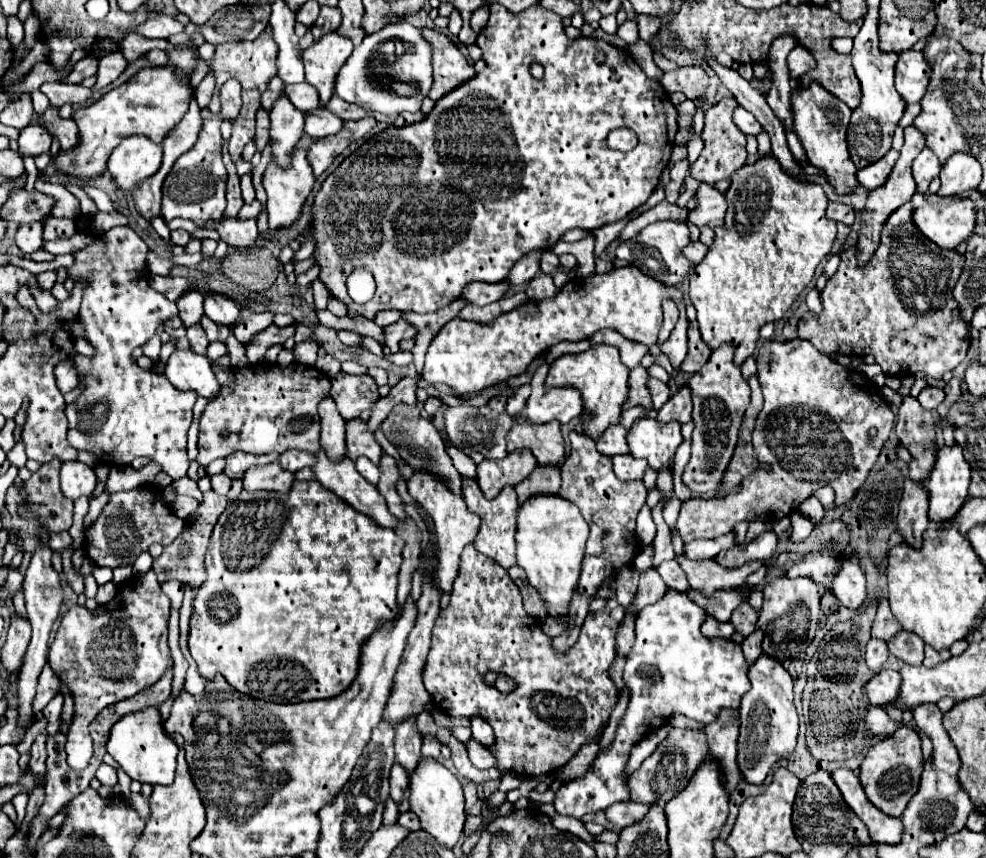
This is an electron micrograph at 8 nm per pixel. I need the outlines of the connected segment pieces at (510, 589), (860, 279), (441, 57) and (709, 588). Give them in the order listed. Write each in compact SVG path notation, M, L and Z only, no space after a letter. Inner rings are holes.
M467 545L461 555L459 575L453 583L451 603L439 613L433 627L431 651L423 669L423 683L435 705L447 715L479 715L495 731L495 743L487 745L495 757L495 765L503 773L515 773L519 777L541 777L561 769L581 745L599 737L607 725L609 715L619 699L619 689L609 677L609 665L615 659L615 633L623 621L625 609L595 611L585 617L577 643L565 653L553 649L553 637L549 637L541 623L525 613L519 587L507 575L507 571L493 559L479 553L473 545ZM495 671L497 675L511 677L517 687L509 693L501 693L495 685L485 683L485 675Z
M909 201L893 211L883 223L881 243L867 265L857 265L855 245L841 253L841 265L837 273L827 281L819 295L823 311L819 315L807 311L799 321L797 335L805 341L811 341L823 355L873 355L887 375L909 377L915 373L925 373L933 379L941 379L947 371L953 371L965 359L969 349L969 325L961 317L959 305L953 297L953 287L961 275L963 263L965 257L961 253L955 249L941 249L917 229L913 223L913 205Z
M421 27L421 35L433 49L433 57L431 57L433 85L431 85L429 97L437 101L439 97L443 97L443 93L449 93L455 85L475 75L475 69L473 65L467 63L463 53L445 33L429 29L429 27Z
M685 553L675 557L675 561L679 561L679 565L683 567L691 589L701 591L705 597L711 597L721 589L733 589L743 585L747 575L751 575L763 565L763 563L751 563L751 565L743 565L743 569L723 569L721 565L715 565L715 561L709 559L693 561L685 557Z

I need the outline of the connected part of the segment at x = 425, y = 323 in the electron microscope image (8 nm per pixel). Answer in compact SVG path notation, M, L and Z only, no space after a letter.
M453 301L451 305L435 311L435 313L425 313L425 315L417 315L417 313L403 313L403 319L407 319L415 329L417 329L417 335L415 335L415 347L413 347L413 363L417 367L417 371L421 373L423 369L423 361L425 361L425 353L427 353L427 347L431 343L431 339L435 337L435 333L451 319L457 317L459 309L463 309L463 301Z

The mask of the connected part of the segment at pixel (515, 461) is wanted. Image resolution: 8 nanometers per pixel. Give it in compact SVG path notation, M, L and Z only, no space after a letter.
M515 449L503 459L487 459L477 465L477 483L487 499L497 497L505 485L517 485L537 467L529 449Z

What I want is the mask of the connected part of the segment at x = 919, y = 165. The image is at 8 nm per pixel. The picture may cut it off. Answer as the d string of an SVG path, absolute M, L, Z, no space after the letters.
M925 147L917 159L913 161L913 177L915 177L915 183L917 183L917 191L927 191L929 189L929 183L939 175L939 157L935 157L935 153Z

